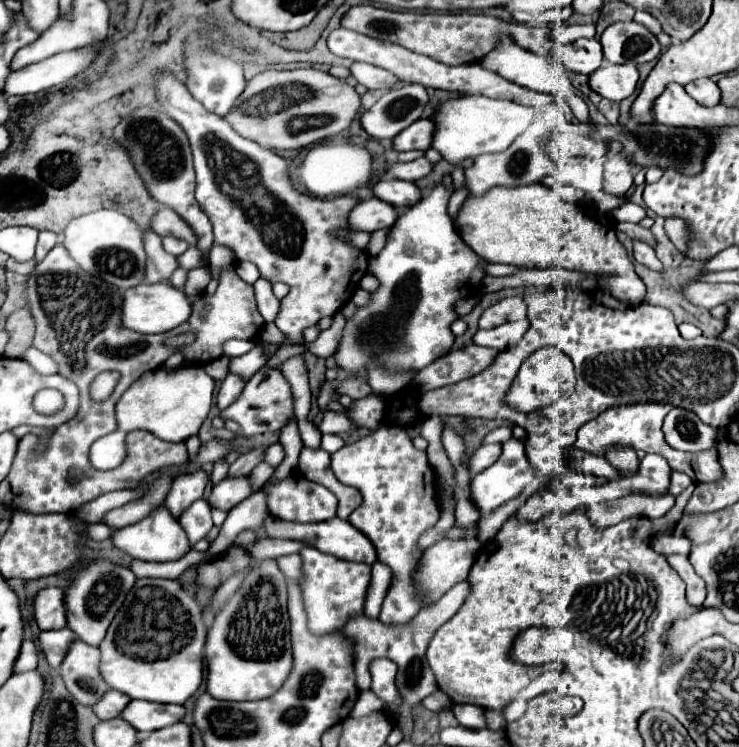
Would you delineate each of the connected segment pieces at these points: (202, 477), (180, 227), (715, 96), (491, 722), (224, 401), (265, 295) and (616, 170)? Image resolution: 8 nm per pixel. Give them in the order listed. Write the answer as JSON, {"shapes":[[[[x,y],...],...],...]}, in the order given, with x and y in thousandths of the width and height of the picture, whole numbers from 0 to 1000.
{"shapes":[[[[273,628],[265,631],[263,636],[254,636],[254,633],[244,636],[235,644],[233,657],[227,660],[227,668],[225,668],[225,679],[233,687],[233,692],[241,695],[265,668],[271,668],[279,647],[281,647],[281,636]]],[[[222,277],[208,288],[206,309],[219,315],[219,317],[233,315],[233,317],[249,320],[249,323],[254,323],[254,328],[265,328],[265,323],[268,323],[268,317],[257,307],[257,301],[238,282],[233,282],[230,277]]],[[[945,106],[945,108],[936,108],[931,111],[928,116],[928,124],[947,141],[953,143],[966,143],[974,138],[974,130],[977,130],[977,122],[972,119],[972,114],[963,108],[963,106]]],[[[658,952],[658,965],[660,965],[660,976],[666,979],[679,979],[685,973],[679,954],[671,954],[671,952]]],[[[309,499],[306,507],[303,507],[300,515],[298,515],[298,523],[295,523],[295,545],[303,548],[303,545],[309,545],[314,537],[319,537],[322,529],[325,529],[325,523],[327,523],[330,518],[333,518],[333,513],[330,513],[330,507],[327,507],[325,502]]],[[[352,371],[344,379],[344,390],[346,390],[346,406],[349,406],[352,422],[357,424],[360,432],[371,432],[373,422],[376,422],[376,414],[379,414],[379,403],[368,392],[368,379]]],[[[842,205],[828,207],[820,221],[817,221],[817,256],[834,261],[834,264],[844,264],[847,253],[853,253],[855,248],[855,221],[850,221],[847,210]]]]}

